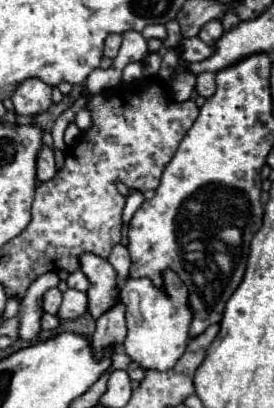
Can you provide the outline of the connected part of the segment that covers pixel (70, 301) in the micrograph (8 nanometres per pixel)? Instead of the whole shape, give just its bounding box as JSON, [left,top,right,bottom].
[57,288,87,320]

